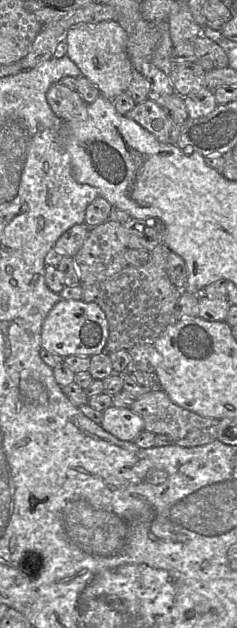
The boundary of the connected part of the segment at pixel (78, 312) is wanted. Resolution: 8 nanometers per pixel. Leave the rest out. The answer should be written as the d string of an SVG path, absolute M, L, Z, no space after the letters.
M61 298L43 320L41 347L62 358L70 355L93 356L105 351L108 335L109 326L105 312L97 303Z

